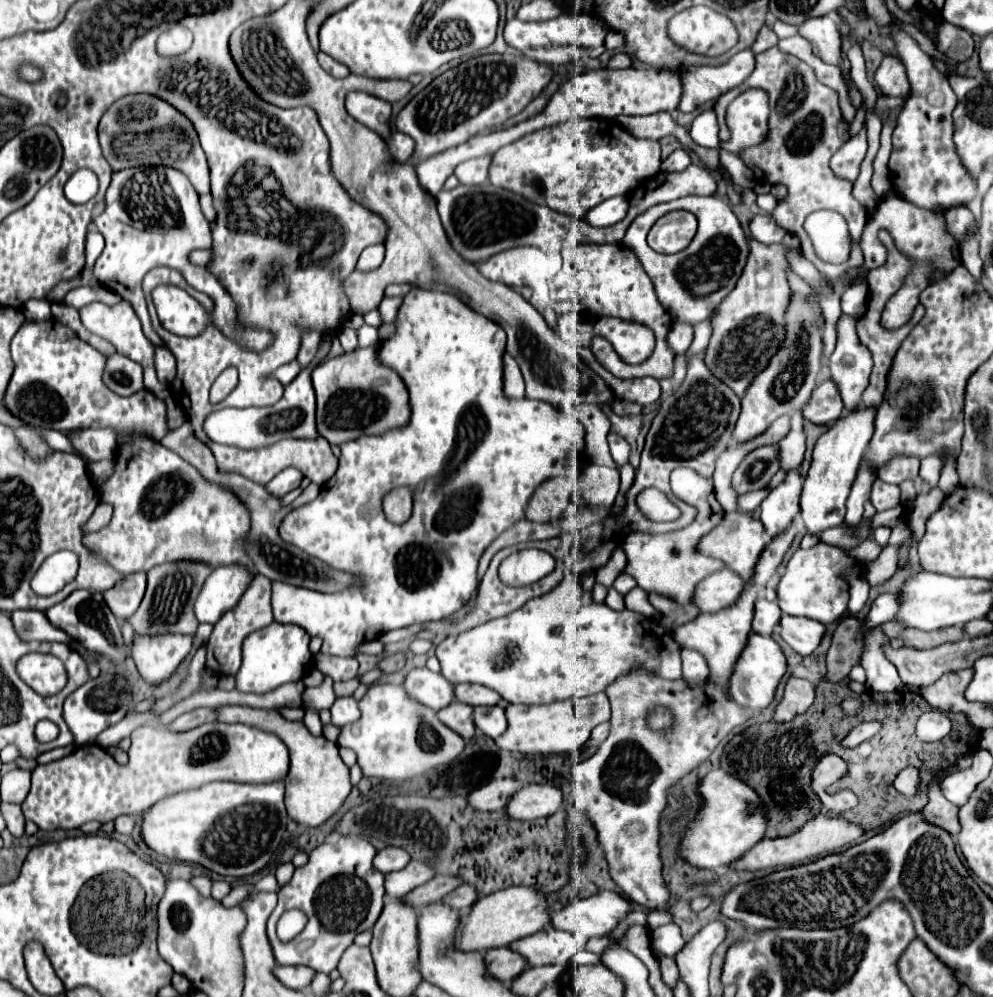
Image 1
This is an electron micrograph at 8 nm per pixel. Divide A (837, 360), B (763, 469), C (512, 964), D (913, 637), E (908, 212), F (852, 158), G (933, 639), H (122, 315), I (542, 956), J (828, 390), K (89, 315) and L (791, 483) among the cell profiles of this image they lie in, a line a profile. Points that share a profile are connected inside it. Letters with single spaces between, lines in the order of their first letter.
A
B
C
D G
E
F
H K
I
J
L

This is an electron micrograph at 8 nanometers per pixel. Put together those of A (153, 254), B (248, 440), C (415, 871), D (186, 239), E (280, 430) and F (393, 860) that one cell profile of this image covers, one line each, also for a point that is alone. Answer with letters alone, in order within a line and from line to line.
A D
B E
C
F

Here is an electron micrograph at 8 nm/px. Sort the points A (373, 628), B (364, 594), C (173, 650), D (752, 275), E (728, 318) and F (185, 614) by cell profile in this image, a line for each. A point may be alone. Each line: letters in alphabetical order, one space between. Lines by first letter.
A B
C
D E
F

